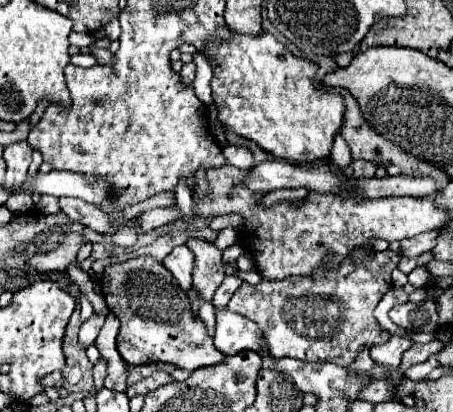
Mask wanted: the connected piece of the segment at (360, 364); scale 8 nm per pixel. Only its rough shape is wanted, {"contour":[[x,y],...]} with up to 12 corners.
{"contour":[[369,345],[363,347],[351,371],[365,373],[373,367]]}

